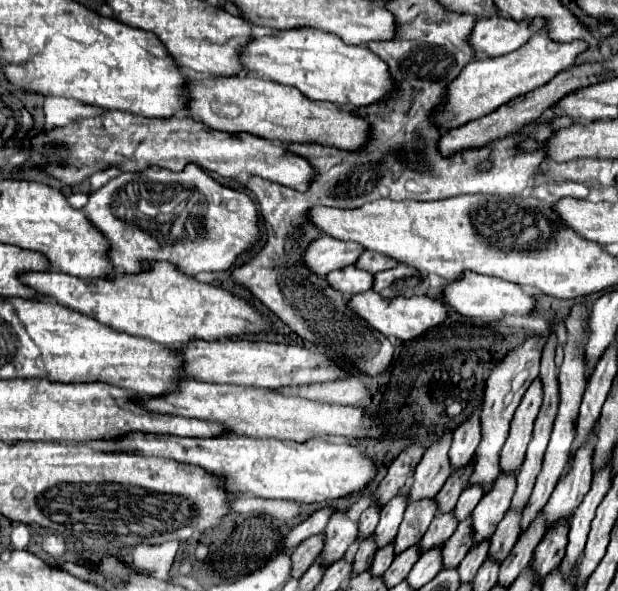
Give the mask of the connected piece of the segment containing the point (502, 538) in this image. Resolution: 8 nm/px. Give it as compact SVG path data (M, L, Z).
M510 510L506 512L504 520L498 524L498 530L494 532L494 538L490 540L490 548L488 548L488 558L494 562L504 562L510 554L510 550L514 548L516 540L518 540L518 520L522 514L510 514Z

